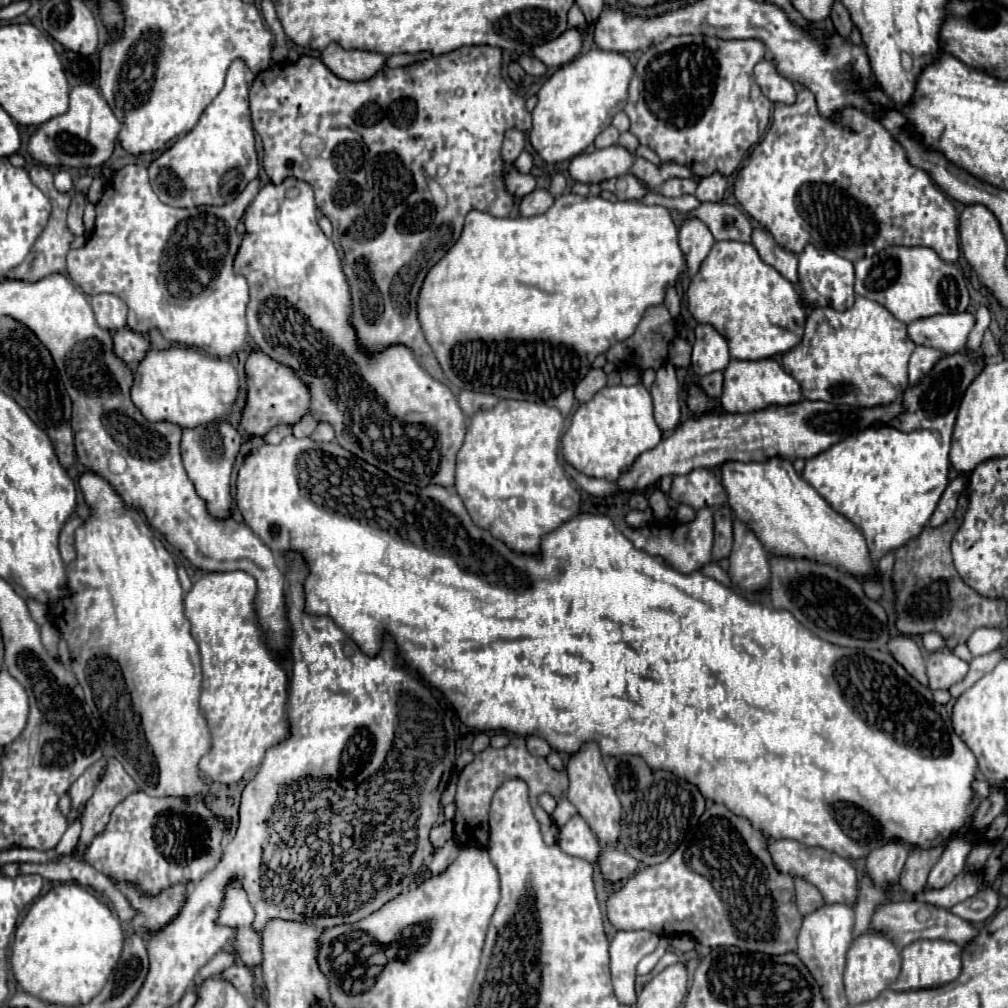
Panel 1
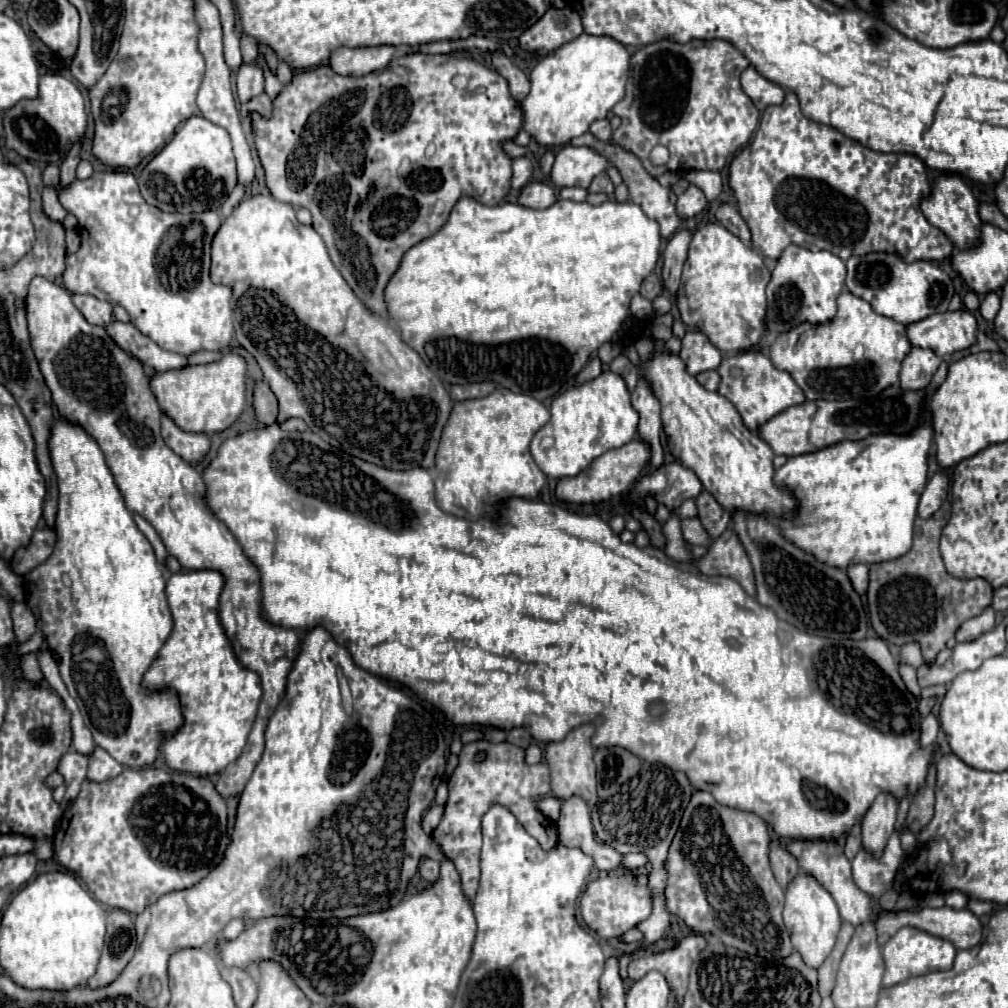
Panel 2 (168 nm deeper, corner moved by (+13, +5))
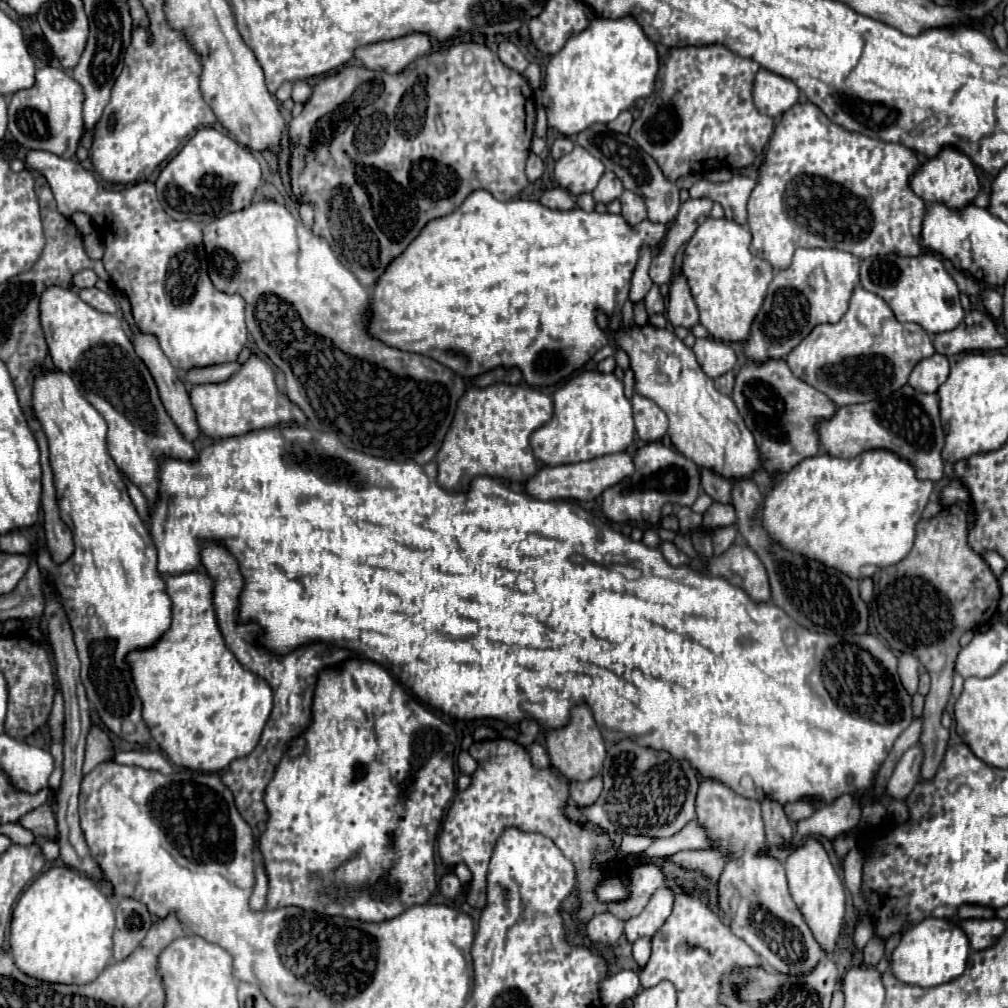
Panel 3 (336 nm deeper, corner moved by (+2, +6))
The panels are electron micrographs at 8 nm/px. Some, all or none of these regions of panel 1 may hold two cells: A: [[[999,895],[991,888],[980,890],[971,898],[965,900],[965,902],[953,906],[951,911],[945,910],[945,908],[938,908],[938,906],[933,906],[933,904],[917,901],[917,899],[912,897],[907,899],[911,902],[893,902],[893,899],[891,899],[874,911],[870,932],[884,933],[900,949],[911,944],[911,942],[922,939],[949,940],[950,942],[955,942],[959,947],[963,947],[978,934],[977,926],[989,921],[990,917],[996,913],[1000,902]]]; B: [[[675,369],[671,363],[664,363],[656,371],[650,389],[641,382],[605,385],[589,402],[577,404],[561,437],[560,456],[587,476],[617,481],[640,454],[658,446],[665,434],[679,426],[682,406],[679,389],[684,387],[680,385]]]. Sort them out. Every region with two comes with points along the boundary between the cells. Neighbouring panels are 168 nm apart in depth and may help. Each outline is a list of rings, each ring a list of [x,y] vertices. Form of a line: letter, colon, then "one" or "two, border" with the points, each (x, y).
A: two, border (950, 912), (971, 921), (976, 926)
B: two, border (649, 389), (654, 420), (665, 433)

